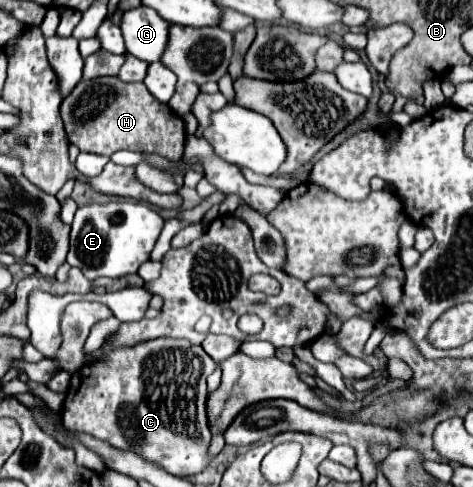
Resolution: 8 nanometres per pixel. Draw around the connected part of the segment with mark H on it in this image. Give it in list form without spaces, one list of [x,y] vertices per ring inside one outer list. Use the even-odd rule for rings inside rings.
[[[118,77],[80,81],[60,105],[68,141],[84,153],[110,157],[120,149],[154,153],[170,161],[182,159],[186,127],[178,113],[160,103],[144,83],[124,83]]]

